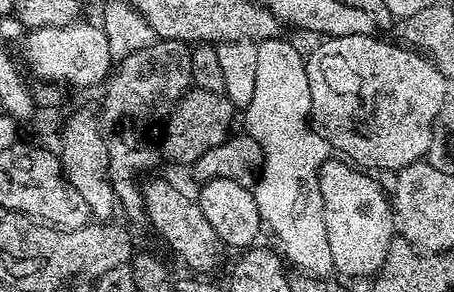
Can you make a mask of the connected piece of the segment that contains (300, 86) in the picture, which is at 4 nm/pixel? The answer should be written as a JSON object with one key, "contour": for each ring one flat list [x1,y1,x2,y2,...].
{"contour":[[282,36,258,42,256,52,256,92,252,104,244,108,245,133,253,136,262,149,262,172,253,187,254,199,263,223,278,237,281,253,291,267,315,276,330,276,335,273,332,264,332,248,328,248,328,232,324,228,324,204,318,187,318,169,331,157,332,151,314,127,310,125,310,93,306,58]]}

